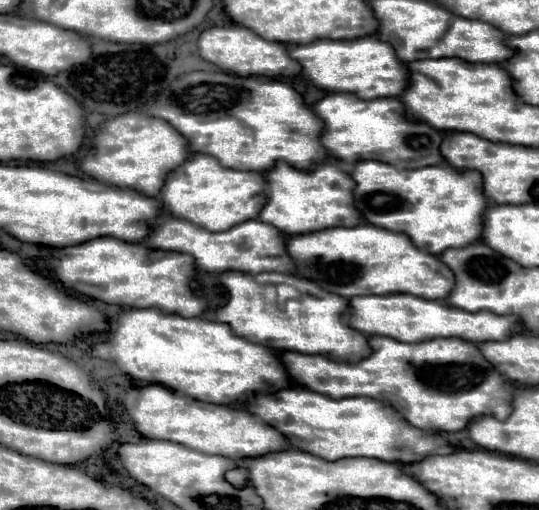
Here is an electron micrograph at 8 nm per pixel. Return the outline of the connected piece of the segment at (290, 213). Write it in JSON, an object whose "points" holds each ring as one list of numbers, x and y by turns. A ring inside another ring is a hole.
{"points":[[278,162,268,174,268,206,260,212,260,220,284,230,284,234,298,236,326,228,354,228,362,224,362,214,354,206,356,182,336,164,318,164,314,172,300,172,284,162]]}

